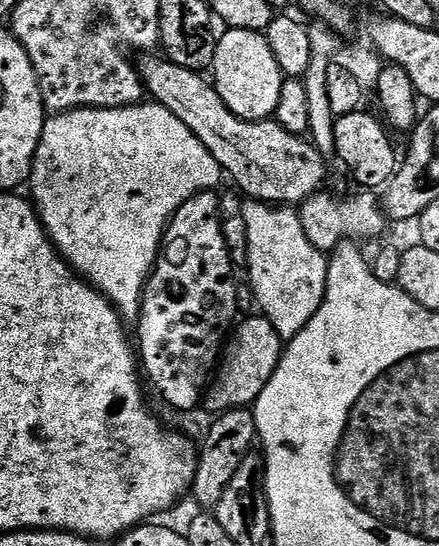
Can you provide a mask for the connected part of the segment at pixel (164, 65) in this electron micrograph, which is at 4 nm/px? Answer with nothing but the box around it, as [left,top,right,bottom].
[137,55,328,207]

